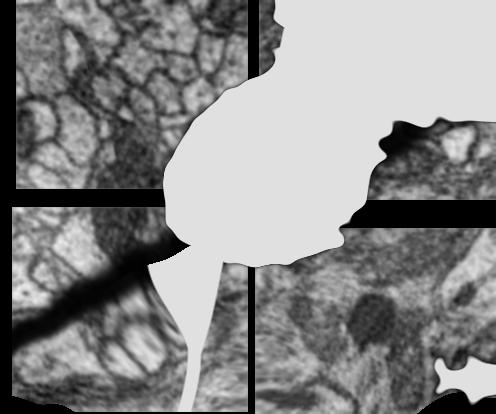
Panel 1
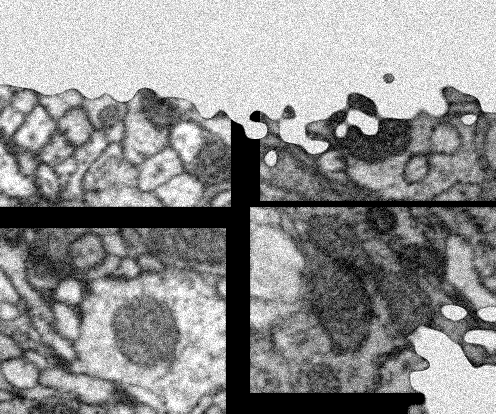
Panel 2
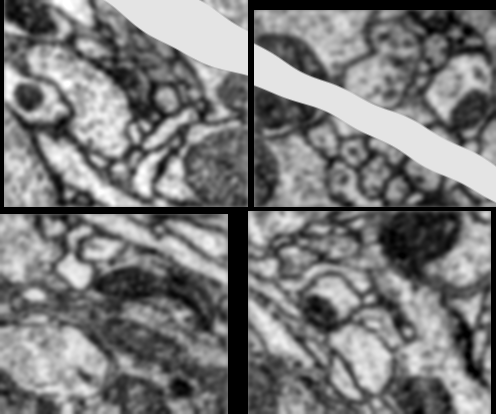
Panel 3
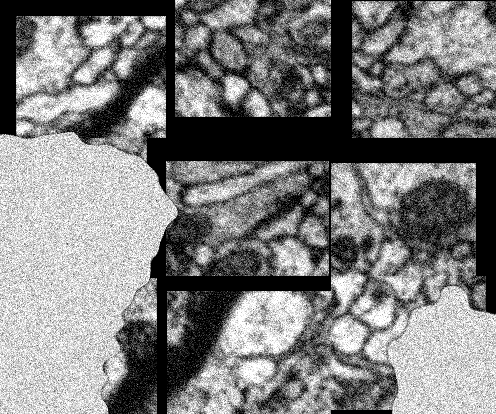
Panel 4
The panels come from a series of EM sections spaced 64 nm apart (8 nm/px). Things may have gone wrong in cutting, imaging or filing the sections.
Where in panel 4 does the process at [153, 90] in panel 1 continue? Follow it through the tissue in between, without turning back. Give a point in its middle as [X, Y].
[374, 9]

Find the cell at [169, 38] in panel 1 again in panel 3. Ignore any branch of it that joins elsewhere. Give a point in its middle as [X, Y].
[372, 85]

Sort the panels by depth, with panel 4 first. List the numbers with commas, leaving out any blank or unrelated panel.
4, 2, 3, 1

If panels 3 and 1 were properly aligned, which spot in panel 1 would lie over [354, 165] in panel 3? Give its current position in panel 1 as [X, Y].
[184, 79]

